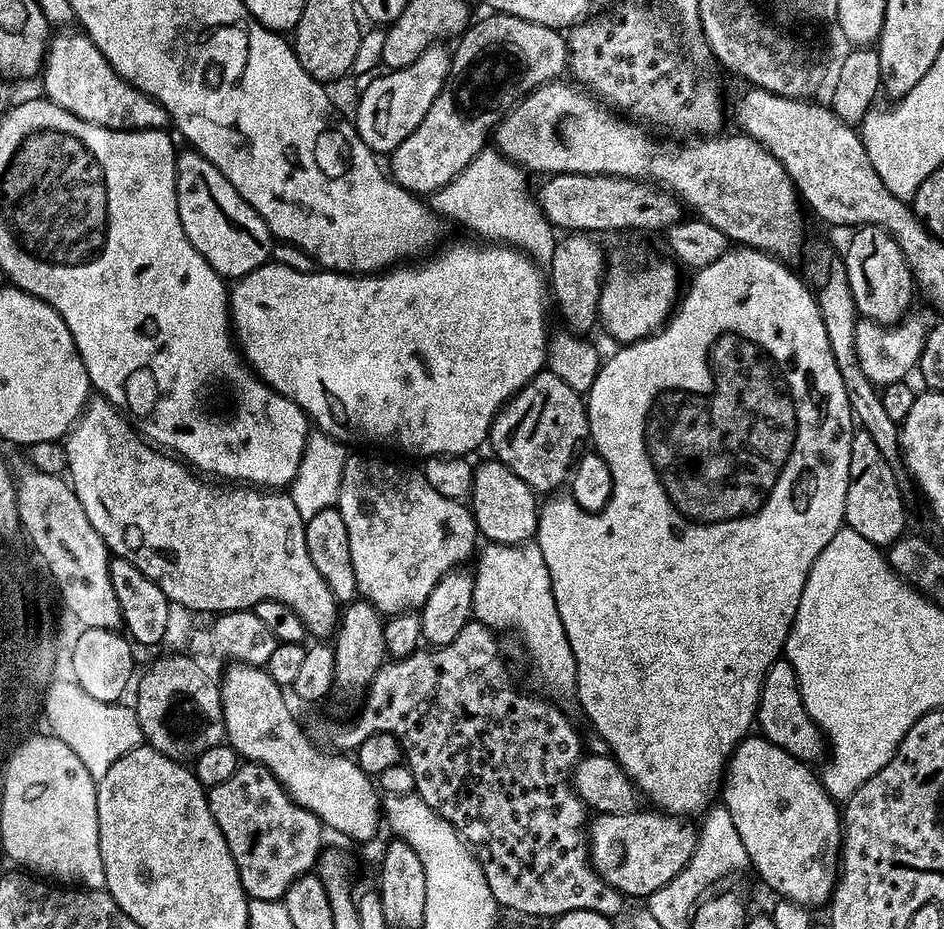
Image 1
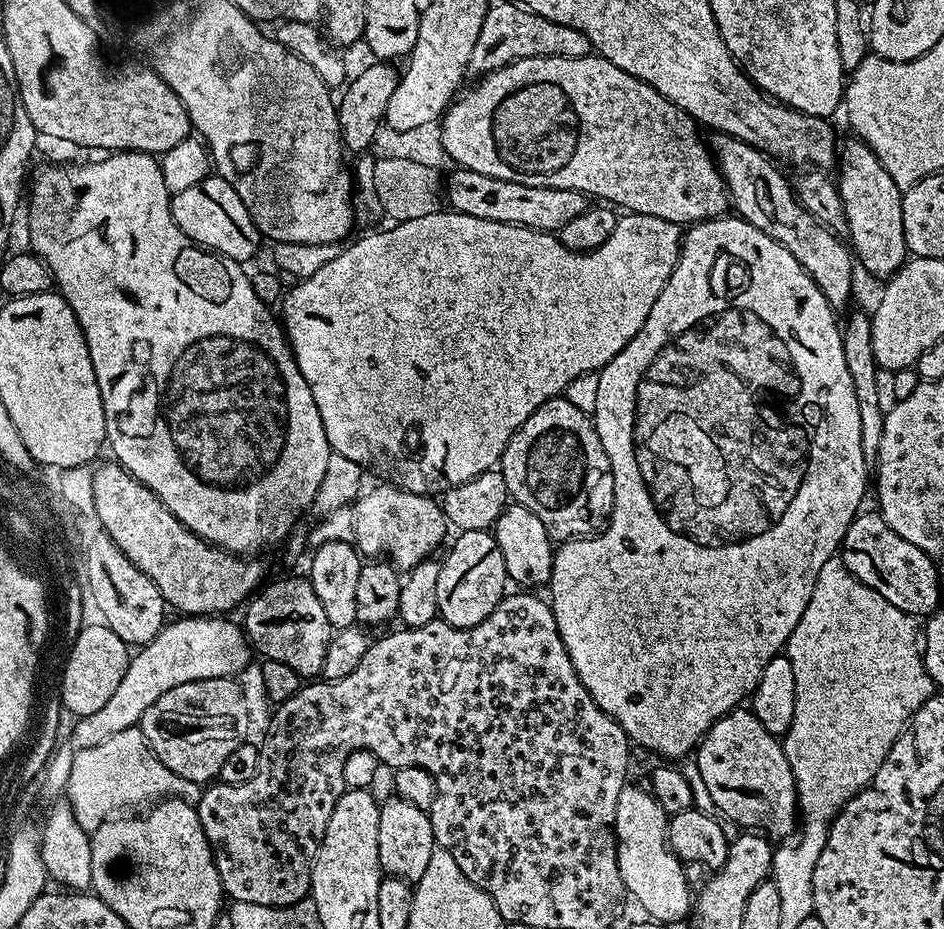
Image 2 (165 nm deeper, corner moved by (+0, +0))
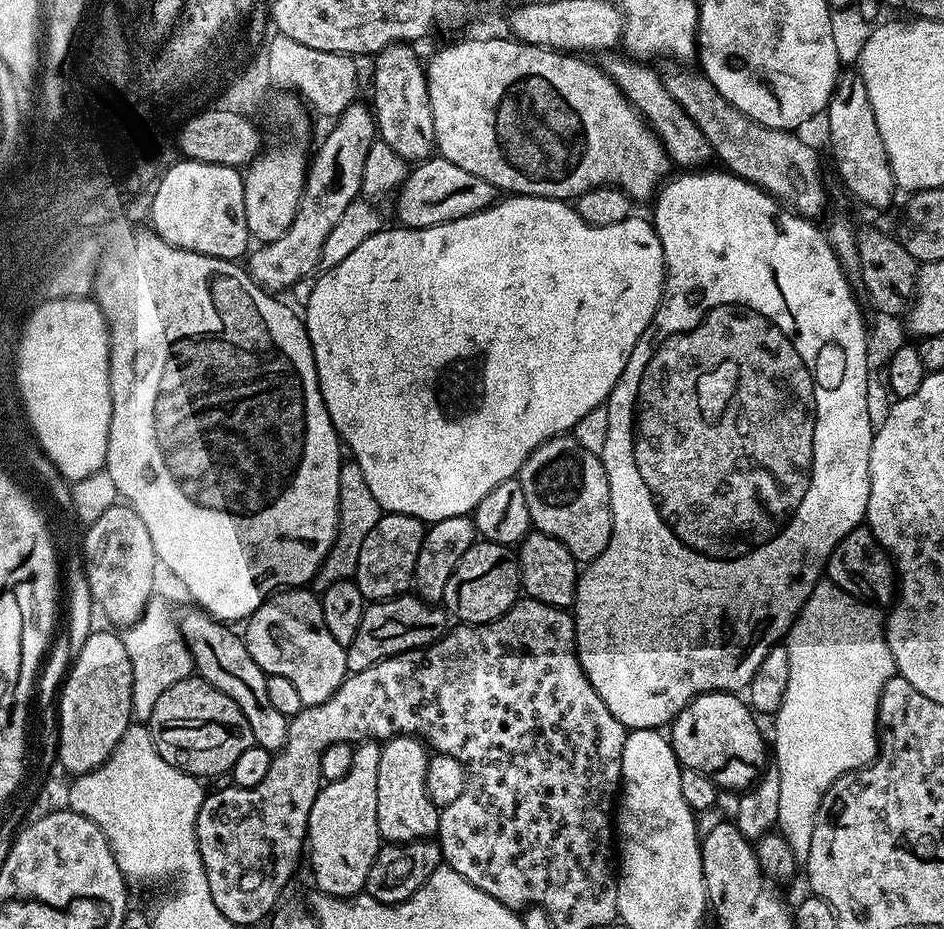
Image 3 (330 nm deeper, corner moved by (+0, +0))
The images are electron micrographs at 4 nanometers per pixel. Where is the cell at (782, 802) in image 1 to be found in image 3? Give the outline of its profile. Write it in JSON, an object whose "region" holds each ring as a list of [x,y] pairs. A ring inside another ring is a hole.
{"region":[[[707,692],[693,698],[676,715],[670,725],[670,743],[684,768],[709,774],[720,772],[721,789],[744,790],[760,776],[759,764],[764,760],[764,740],[755,719],[751,707],[737,693]]]}

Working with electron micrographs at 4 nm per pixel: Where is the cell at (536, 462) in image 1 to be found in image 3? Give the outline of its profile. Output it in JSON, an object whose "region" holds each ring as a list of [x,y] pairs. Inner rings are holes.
{"region":[[[571,435],[552,437],[533,449],[524,460],[518,479],[537,531],[562,542],[580,564],[589,564],[604,552],[612,537],[612,507],[609,504],[609,479],[606,478],[603,459],[597,453],[586,450]]]}

